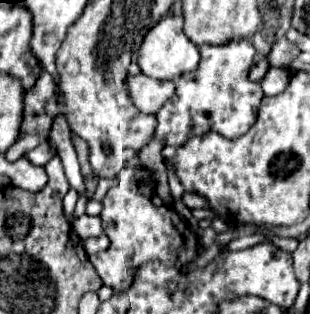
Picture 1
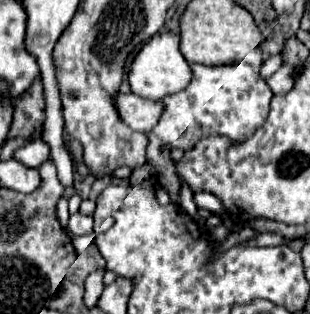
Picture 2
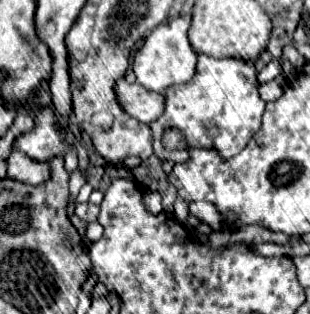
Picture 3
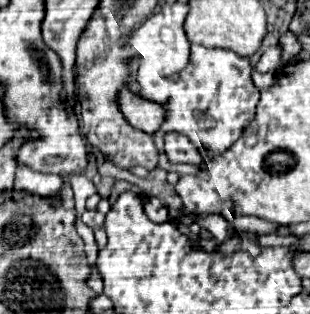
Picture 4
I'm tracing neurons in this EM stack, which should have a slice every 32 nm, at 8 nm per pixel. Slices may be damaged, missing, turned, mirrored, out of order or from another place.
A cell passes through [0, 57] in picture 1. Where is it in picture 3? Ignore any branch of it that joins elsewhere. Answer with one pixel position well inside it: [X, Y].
[2, 34]

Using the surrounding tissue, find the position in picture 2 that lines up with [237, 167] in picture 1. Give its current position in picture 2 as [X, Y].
[245, 167]

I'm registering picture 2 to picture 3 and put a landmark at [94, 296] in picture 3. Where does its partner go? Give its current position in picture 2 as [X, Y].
[101, 287]

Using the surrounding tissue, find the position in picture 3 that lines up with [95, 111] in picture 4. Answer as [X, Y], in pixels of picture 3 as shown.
[89, 101]

